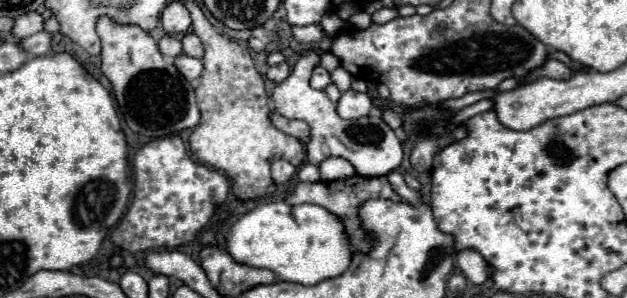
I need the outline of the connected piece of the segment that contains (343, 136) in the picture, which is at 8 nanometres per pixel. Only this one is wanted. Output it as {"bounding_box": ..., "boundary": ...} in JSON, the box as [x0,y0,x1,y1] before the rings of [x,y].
{"bounding_box":[272,53,402,177],"boundary":[[[318,53],[302,55],[292,69],[290,77],[276,85],[272,99],[276,105],[276,111],[288,119],[300,119],[306,121],[310,127],[310,141],[306,143],[306,157],[308,163],[320,165],[326,157],[342,157],[350,161],[356,169],[356,175],[362,177],[382,177],[394,171],[402,163],[402,145],[394,131],[382,121],[378,113],[360,117],[356,121],[346,121],[336,113],[336,105],[328,99],[324,91],[310,87],[310,75],[312,69],[320,65]]]}

